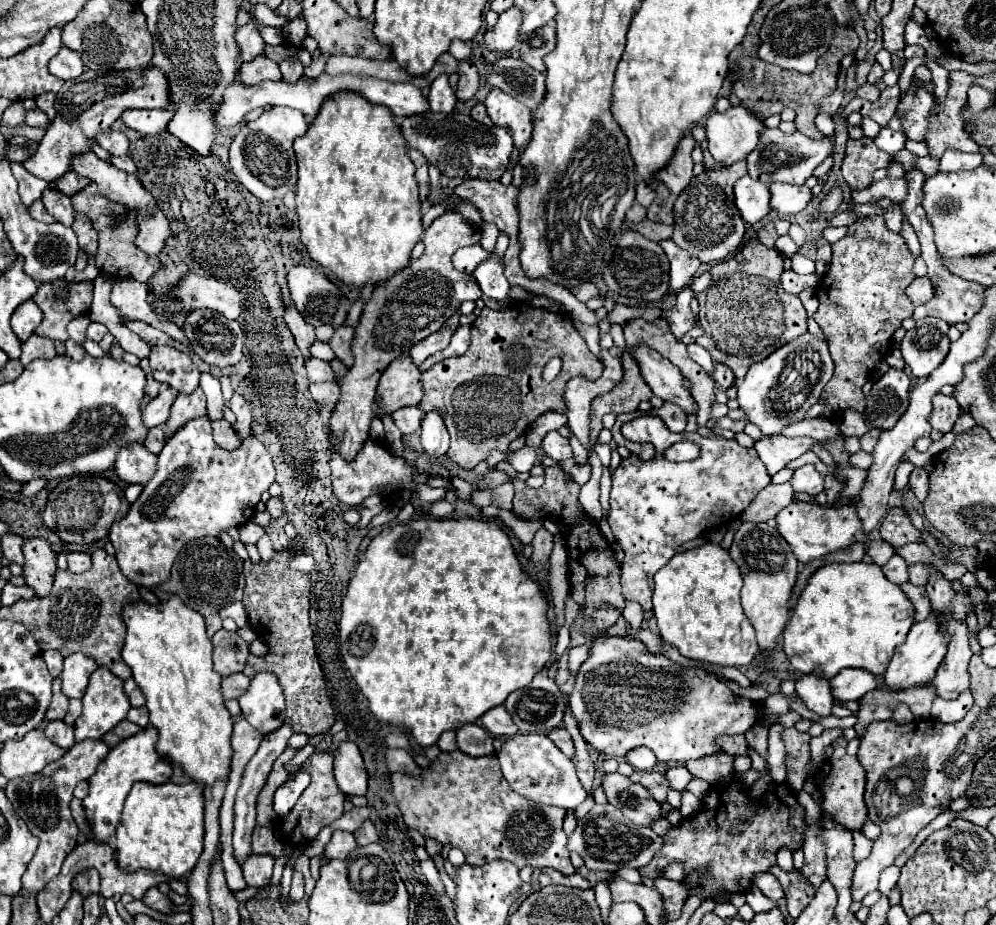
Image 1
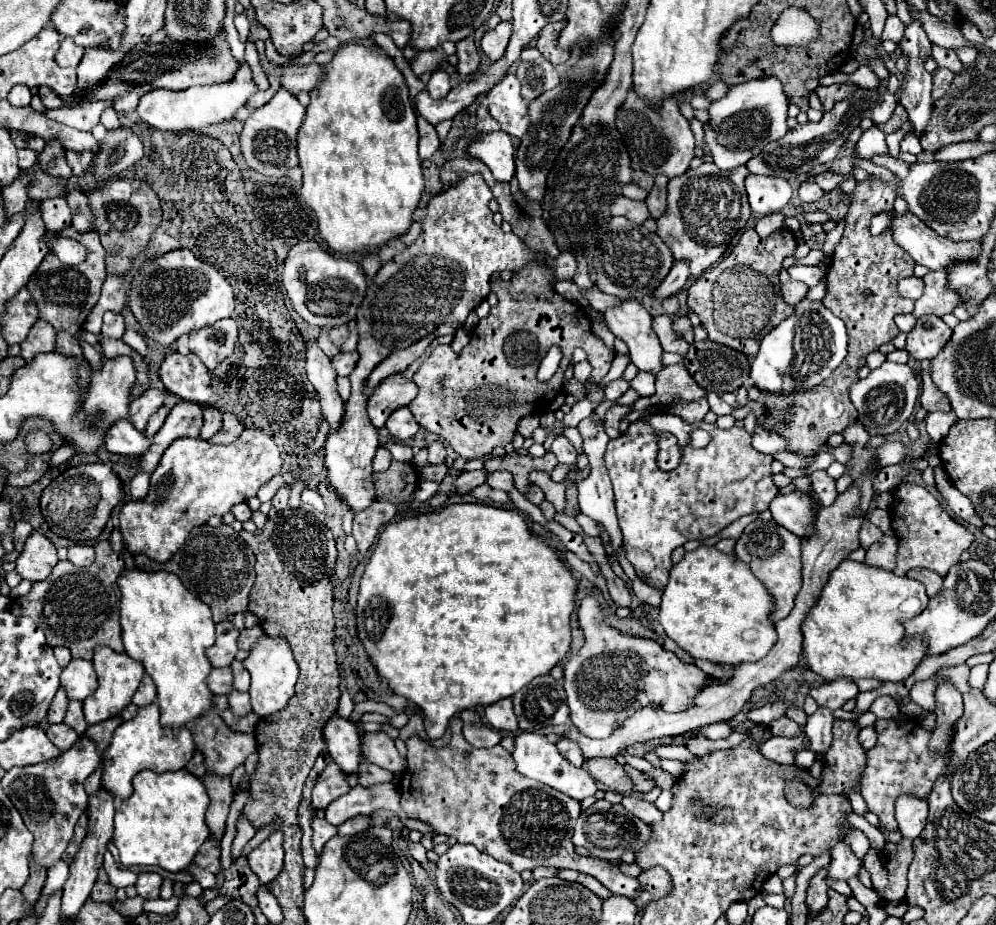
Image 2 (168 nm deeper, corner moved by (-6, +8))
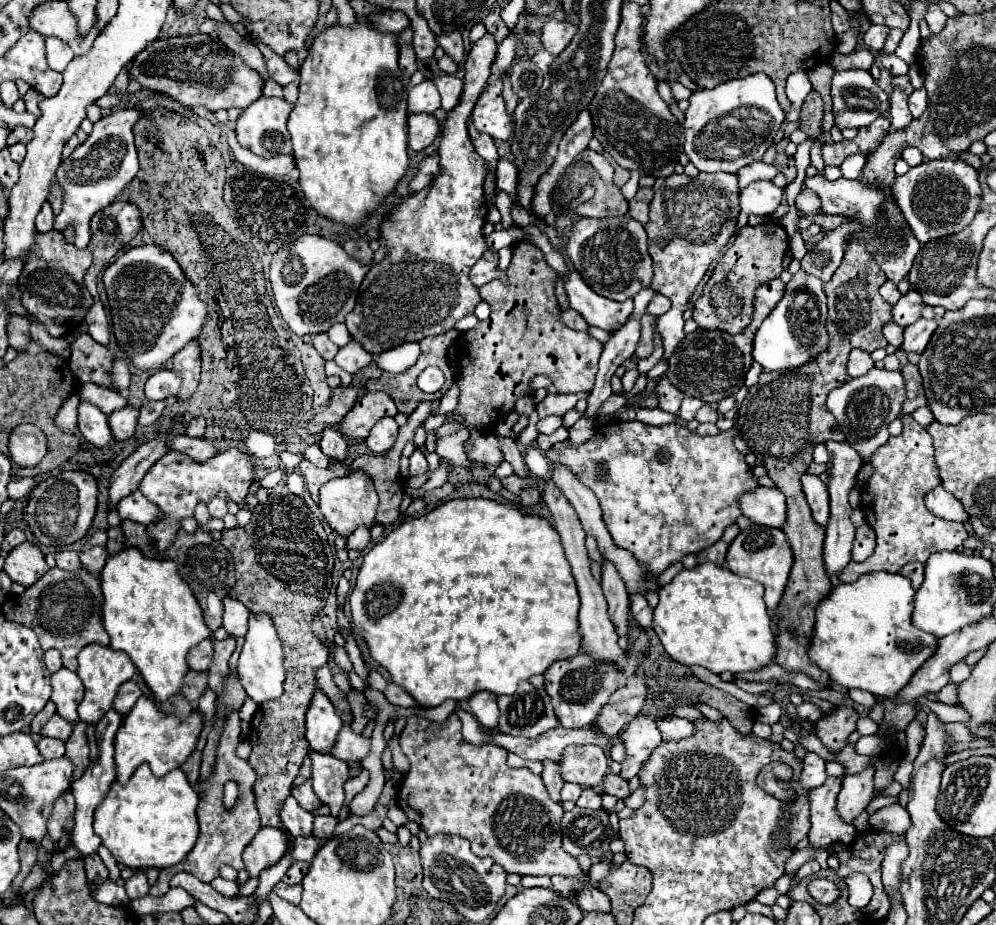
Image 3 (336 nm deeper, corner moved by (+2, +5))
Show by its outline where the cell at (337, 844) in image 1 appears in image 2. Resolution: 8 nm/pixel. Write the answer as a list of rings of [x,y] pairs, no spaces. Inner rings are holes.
[[[320,817],[312,819],[312,831],[314,831],[312,833],[312,845],[314,845],[316,853],[320,853],[324,843],[338,833],[338,829],[334,825],[330,825],[326,819],[320,819]]]

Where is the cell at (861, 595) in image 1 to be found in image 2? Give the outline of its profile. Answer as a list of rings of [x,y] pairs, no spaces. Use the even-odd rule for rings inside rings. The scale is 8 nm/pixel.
[[[842,561],[832,573],[822,589],[820,601],[812,607],[810,615],[804,619],[802,633],[804,633],[804,659],[808,661],[810,669],[828,681],[834,679],[860,679],[872,677],[878,681],[892,681],[904,683],[916,669],[916,665],[924,659],[927,651],[926,639],[922,636],[913,637],[906,646],[902,641],[906,637],[902,621],[916,617],[928,605],[928,595],[922,583],[910,577],[898,577],[886,569],[874,569],[866,563],[856,561]]]

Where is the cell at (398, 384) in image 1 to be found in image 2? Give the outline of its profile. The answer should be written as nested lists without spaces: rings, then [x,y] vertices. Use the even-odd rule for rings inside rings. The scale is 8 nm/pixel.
[[[402,375],[386,377],[368,397],[368,417],[376,429],[382,429],[388,415],[400,407],[406,407],[418,393],[414,381],[406,381]]]

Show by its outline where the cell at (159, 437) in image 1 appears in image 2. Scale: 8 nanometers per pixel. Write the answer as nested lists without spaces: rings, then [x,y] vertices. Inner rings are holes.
[[[162,405],[152,417],[150,417],[150,421],[148,421],[148,425],[146,425],[146,431],[144,431],[144,435],[150,439],[150,437],[154,437],[156,435],[156,431],[164,425],[164,421],[166,421],[166,415],[168,415],[168,407],[166,405]]]

